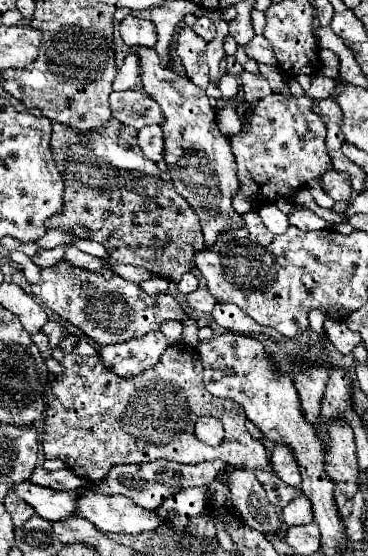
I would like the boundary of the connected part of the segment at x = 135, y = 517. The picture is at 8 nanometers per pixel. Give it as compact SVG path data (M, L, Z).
M83 490L79 496L79 516L93 522L101 532L115 534L141 534L163 524L157 512L137 506L127 496L105 496L93 490Z

